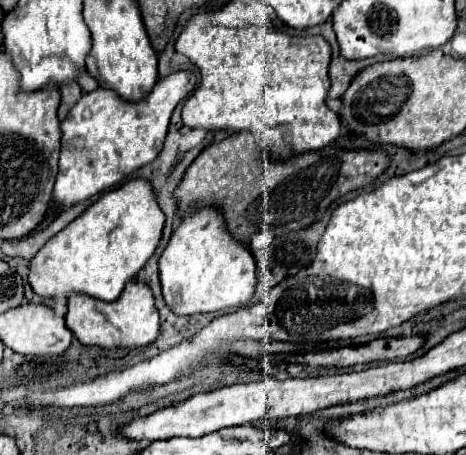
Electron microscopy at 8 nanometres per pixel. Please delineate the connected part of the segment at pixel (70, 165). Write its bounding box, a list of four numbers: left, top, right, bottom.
[52,71,196,207]

